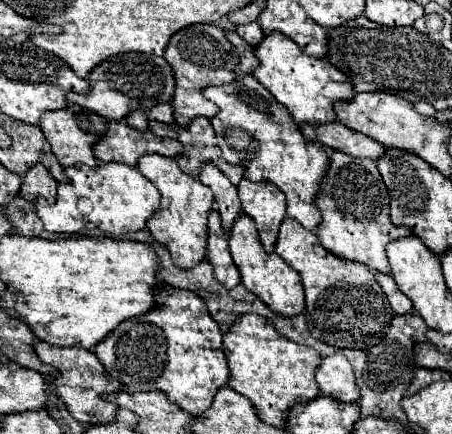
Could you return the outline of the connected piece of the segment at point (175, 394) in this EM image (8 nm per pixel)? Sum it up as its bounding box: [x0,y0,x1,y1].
[95,284,229,416]

